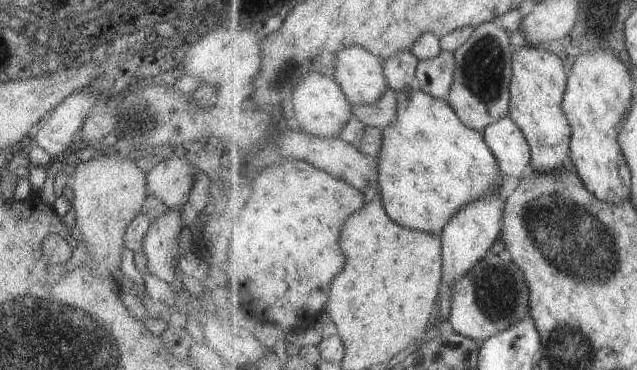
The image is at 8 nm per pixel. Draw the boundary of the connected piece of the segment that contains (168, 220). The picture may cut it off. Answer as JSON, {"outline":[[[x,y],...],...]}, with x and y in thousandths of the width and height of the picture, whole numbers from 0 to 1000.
{"outline":[[[264,562],[250,592],[235,600],[223,649],[232,741],[242,741],[264,770],[273,765],[275,697],[286,692],[278,662],[278,635],[287,603],[281,595],[281,562]]]}

